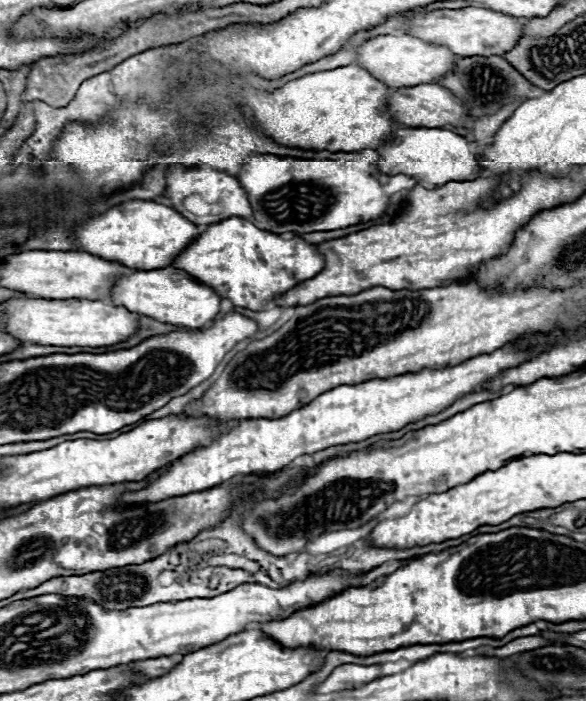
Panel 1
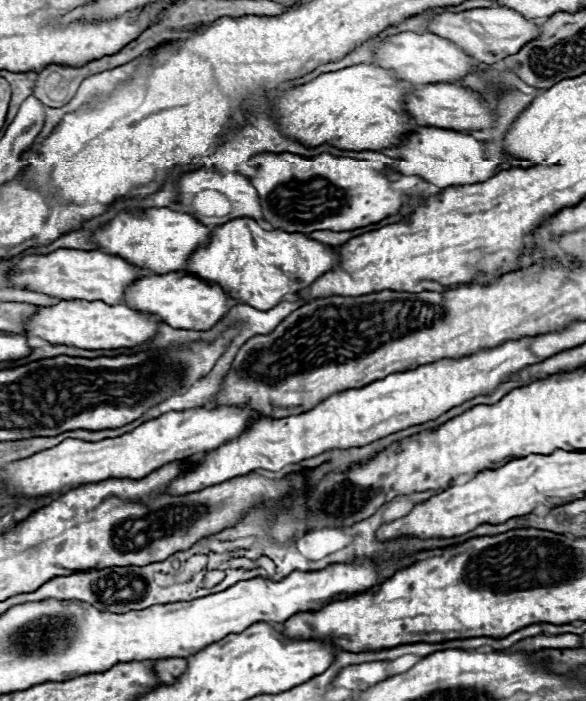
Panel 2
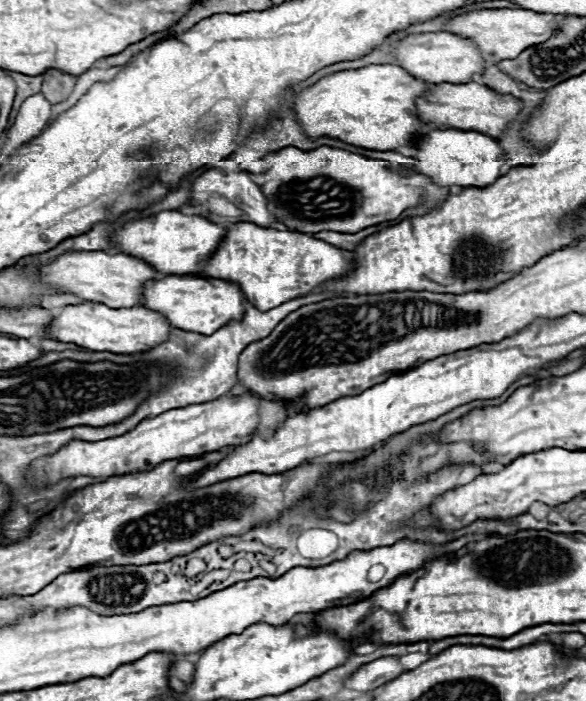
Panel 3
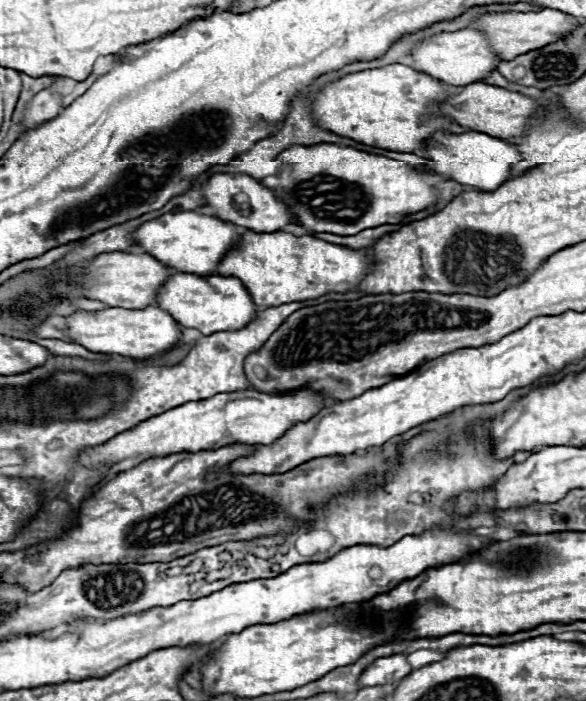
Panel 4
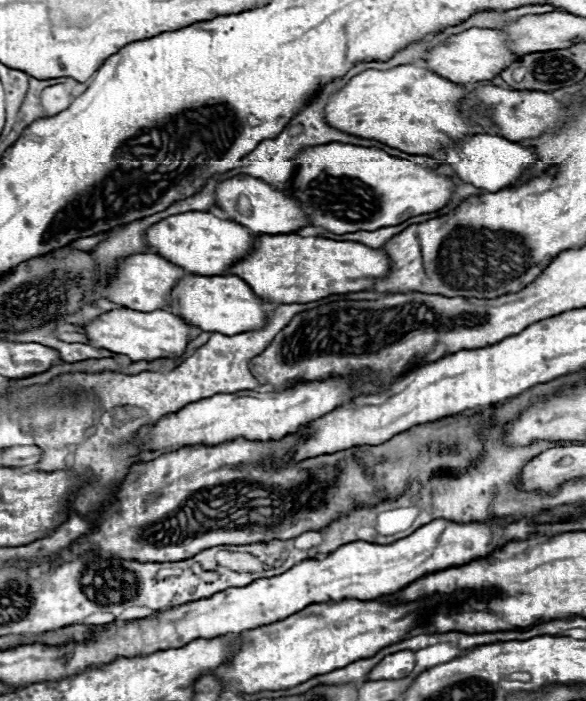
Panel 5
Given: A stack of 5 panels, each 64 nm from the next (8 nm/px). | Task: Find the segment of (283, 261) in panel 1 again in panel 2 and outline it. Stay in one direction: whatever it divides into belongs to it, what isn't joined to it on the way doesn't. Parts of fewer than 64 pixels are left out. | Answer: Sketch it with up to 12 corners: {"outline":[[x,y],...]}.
{"outline":[[250,218],[212,230],[186,270],[270,310],[332,270],[304,234]]}

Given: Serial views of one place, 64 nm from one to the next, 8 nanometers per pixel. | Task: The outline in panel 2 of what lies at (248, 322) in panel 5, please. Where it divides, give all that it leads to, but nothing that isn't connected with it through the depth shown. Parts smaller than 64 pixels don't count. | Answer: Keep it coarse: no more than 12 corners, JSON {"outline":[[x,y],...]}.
{"outline":[[182,272],[134,280],[126,306],[182,330],[210,330],[230,296]]}

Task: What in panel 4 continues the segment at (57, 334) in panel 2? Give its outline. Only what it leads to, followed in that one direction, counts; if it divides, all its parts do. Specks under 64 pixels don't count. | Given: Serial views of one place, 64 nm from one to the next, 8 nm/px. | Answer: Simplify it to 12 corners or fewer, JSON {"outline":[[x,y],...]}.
{"outline":[[158,306],[76,310],[64,336],[94,352],[148,358],[180,340]]}

